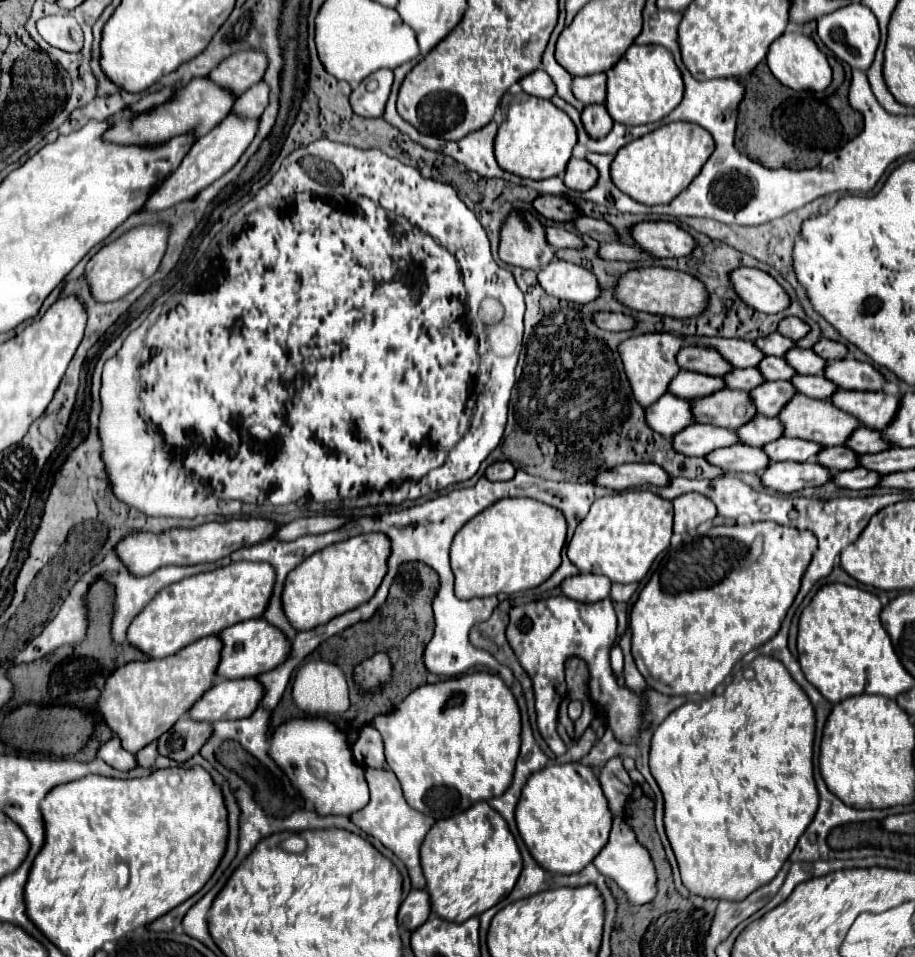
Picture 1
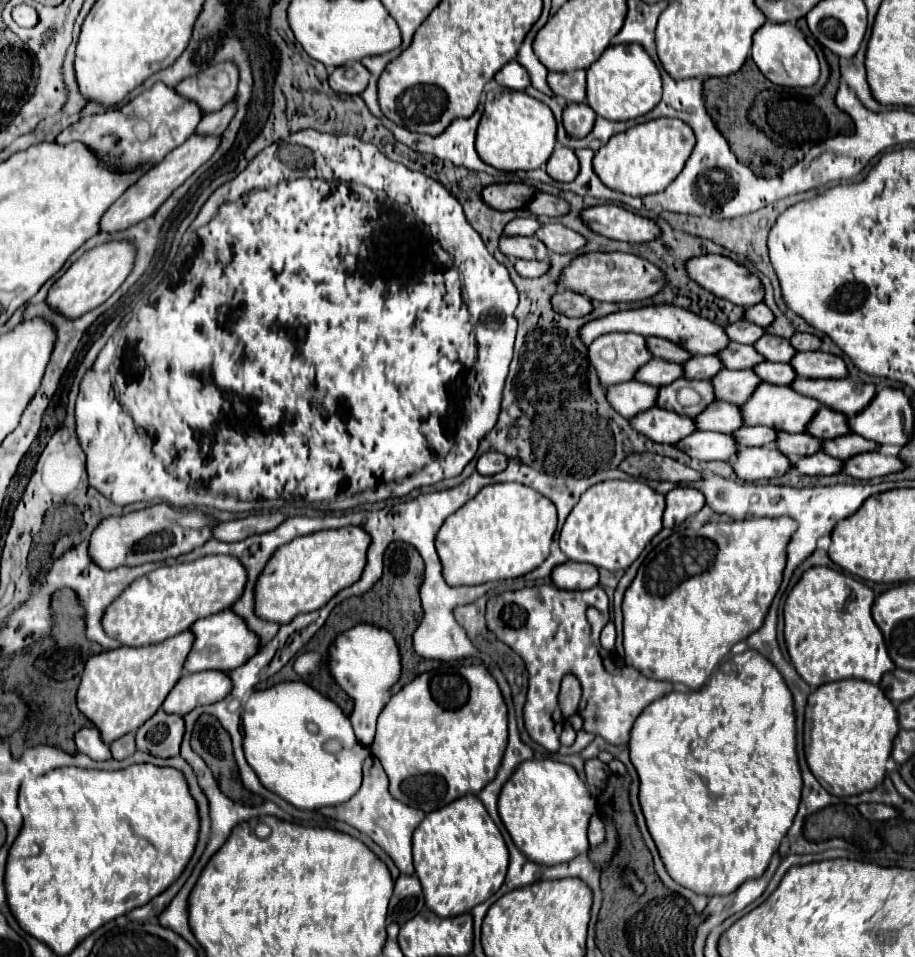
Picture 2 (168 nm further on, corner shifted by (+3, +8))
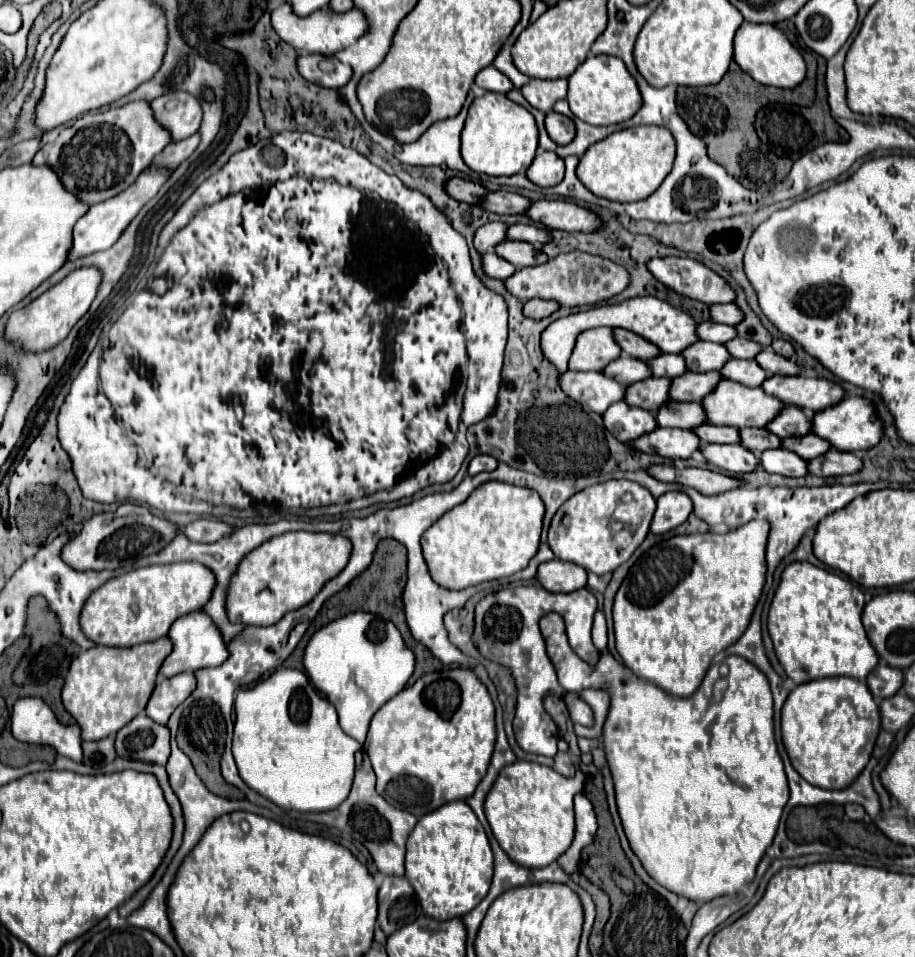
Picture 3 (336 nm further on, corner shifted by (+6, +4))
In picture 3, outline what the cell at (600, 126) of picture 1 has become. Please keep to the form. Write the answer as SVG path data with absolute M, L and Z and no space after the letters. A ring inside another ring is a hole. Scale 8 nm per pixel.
M550 111L546 115L546 131L558 145L568 145L576 137L576 125L570 117Z

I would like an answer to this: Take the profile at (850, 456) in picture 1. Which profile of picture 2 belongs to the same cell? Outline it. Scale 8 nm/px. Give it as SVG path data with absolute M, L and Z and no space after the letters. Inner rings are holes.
M779 433L779 441L775 441L775 449L783 455L797 459L799 455L813 455L821 451L821 441L807 433Z

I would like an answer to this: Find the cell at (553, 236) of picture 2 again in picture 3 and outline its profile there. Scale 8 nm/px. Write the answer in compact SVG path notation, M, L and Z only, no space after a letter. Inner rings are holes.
M510 225L508 229L508 239L516 239L516 241L526 241L526 243L536 243L536 245L544 245L552 241L552 235L548 233L548 229L538 229L536 225Z

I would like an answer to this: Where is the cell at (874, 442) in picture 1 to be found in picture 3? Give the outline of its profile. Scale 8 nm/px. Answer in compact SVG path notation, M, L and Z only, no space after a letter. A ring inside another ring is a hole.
M788 405L788 409L784 409L784 413L780 413L780 417L776 417L776 421L772 421L772 429L768 429L768 431L776 433L782 439L810 435L812 433L812 419L806 417L800 407Z

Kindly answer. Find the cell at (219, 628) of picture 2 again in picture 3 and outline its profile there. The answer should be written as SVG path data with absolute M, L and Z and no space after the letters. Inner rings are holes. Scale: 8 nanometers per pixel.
M204 611L188 613L188 615L180 617L180 621L176 621L172 625L168 637L172 639L174 649L168 655L168 661L164 661L164 665L160 667L160 679L162 677L174 677L174 675L184 673L184 671L198 671L198 669L206 669L206 667L218 667L230 655L220 629L216 627L216 623Z

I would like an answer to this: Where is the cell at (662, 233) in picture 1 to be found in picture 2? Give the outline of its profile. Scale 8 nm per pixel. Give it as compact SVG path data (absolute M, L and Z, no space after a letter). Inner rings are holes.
M617 205L587 207L581 211L581 219L591 231L617 241L641 243L659 235L659 227L653 219L633 215L631 211Z

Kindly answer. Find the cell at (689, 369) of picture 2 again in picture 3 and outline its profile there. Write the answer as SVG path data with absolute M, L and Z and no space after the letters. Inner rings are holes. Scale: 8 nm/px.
M660 355L658 359L650 361L654 377L680 377L684 373L688 373L686 367L686 359L682 355Z

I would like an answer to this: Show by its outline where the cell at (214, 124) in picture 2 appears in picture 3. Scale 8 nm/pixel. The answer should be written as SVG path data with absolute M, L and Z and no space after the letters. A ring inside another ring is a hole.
M194 133L192 137L186 137L182 141L172 143L160 157L156 157L156 161L152 165L162 165L162 167L176 169L176 165L186 161L196 151L198 145L200 145L200 133Z

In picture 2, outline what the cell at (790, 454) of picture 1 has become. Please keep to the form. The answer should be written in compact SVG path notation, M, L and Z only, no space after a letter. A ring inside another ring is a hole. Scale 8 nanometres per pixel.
M743 427L737 429L733 435L735 441L739 441L739 447L761 447L775 441L775 429L771 427Z

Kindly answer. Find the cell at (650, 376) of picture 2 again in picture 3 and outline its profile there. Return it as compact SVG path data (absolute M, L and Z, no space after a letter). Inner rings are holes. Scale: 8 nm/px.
M620 357L620 361L612 361L612 365L608 365L608 369L604 369L604 375L608 375L614 381L620 381L622 385L632 385L636 381L644 381L652 377L652 369L648 363L634 359L634 357Z

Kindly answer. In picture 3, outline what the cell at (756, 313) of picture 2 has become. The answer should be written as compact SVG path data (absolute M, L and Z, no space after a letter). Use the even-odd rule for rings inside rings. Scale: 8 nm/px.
M710 305L710 313L712 313L712 321L718 323L726 323L726 325L738 325L744 319L744 313L738 305Z

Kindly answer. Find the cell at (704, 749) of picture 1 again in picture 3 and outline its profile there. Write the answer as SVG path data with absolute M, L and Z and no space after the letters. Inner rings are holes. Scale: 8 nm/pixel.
M548 613L546 617L542 617L540 631L544 635L546 651L548 651L548 657L554 665L554 669L556 669L558 681L568 693L580 693L582 689L588 689L592 685L608 685L608 689L612 689L612 711L608 713L608 725L604 725L604 751L606 751L608 765L610 765L610 771L612 771L612 777L614 777L616 803L618 803L618 813L622 817L624 831L628 835L628 841L630 841L634 853L640 857L640 861L646 867L646 871L650 873L650 877L654 877L662 887L666 887L666 889L670 889L670 891L674 891L682 897L688 897L696 903L706 903L706 901L712 901L712 899L722 897L722 895L738 893L744 885L748 885L754 879L756 867L758 867L760 859L764 857L768 845L772 843L772 839L776 835L776 829L778 829L778 823L780 823L780 817L782 817L782 811L784 811L784 807L790 799L790 789L788 789L788 779L786 779L786 773L784 773L784 763L782 763L782 757L778 753L778 745L776 745L776 737L774 737L774 699L772 699L772 691L770 691L770 685L768 685L768 679L764 677L764 673L760 669L756 669L756 665L746 661L744 657L730 655L724 661L730 669L728 675L726 675L728 687L722 693L722 699L718 703L710 703L710 693L714 689L714 683L720 679L718 665L712 665L708 669L700 689L694 695L674 697L674 695L662 691L660 687L656 687L652 683L640 681L630 669L620 665L608 651L602 653L596 667L586 665L570 649L570 645L566 643L566 627L564 627L564 621L558 613Z

